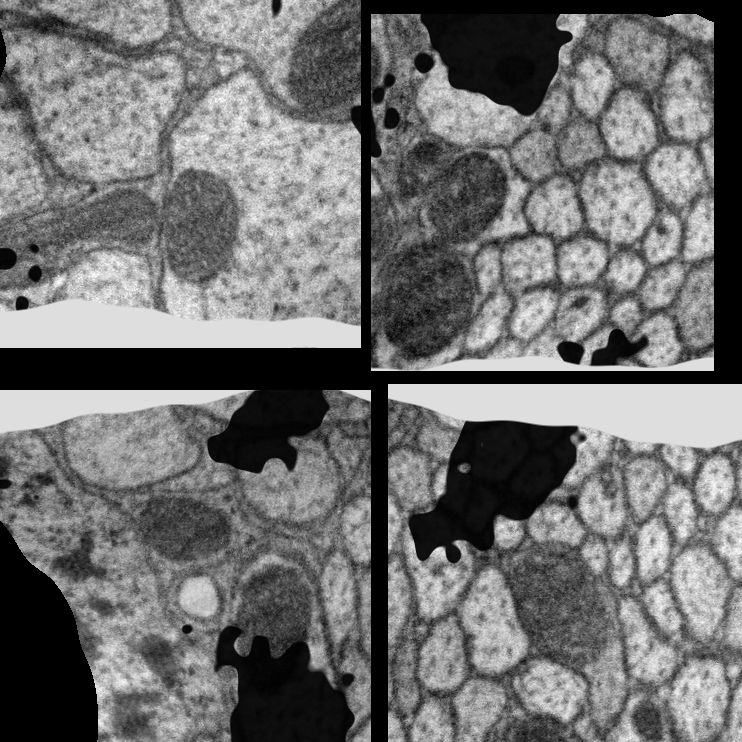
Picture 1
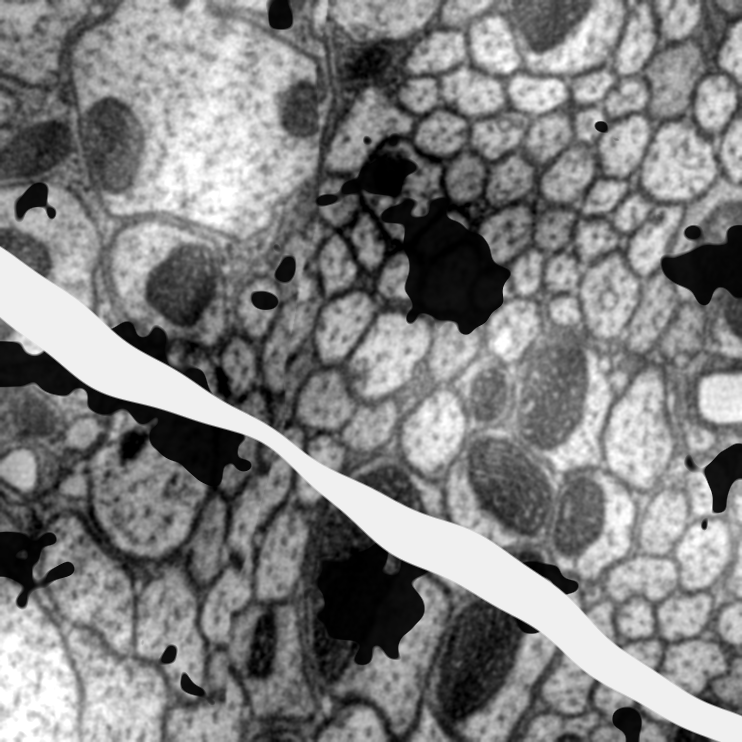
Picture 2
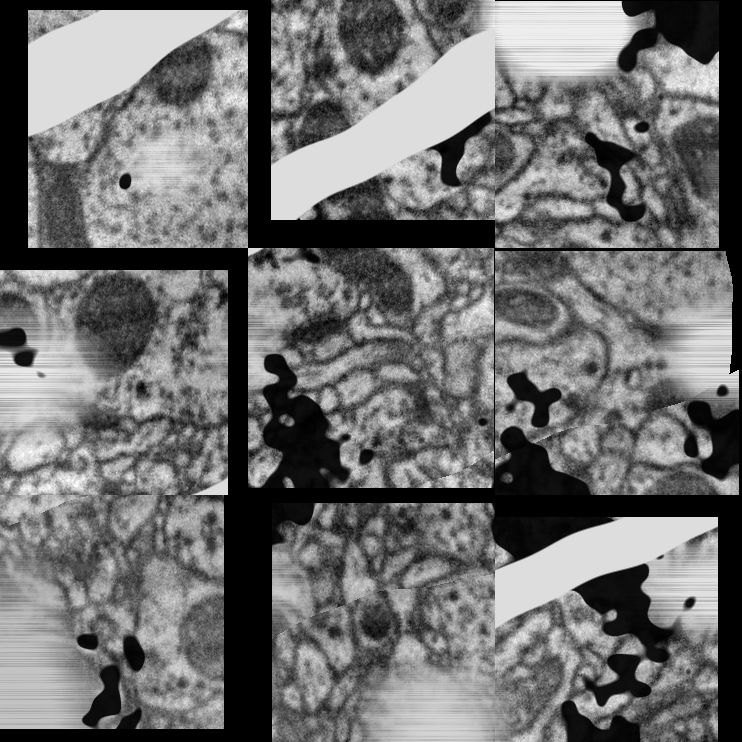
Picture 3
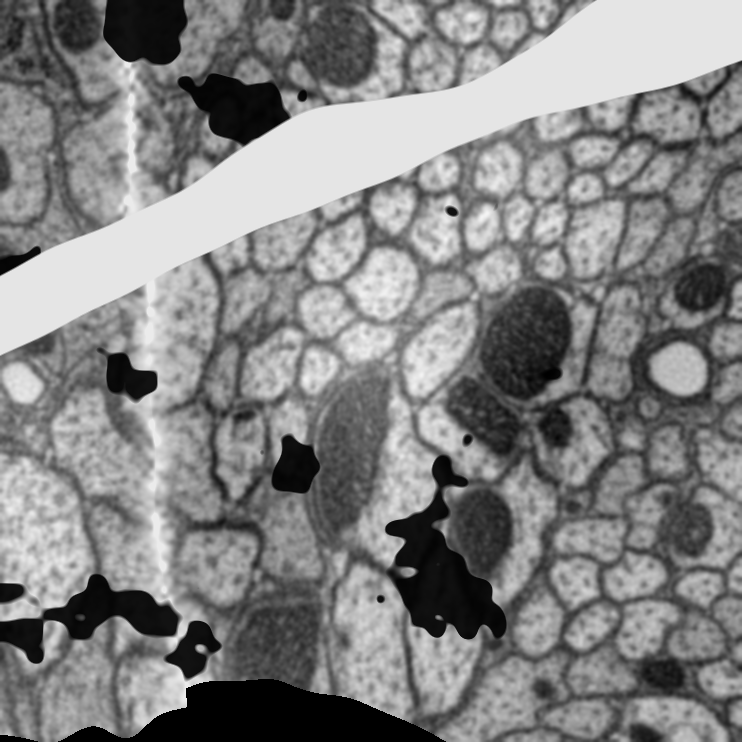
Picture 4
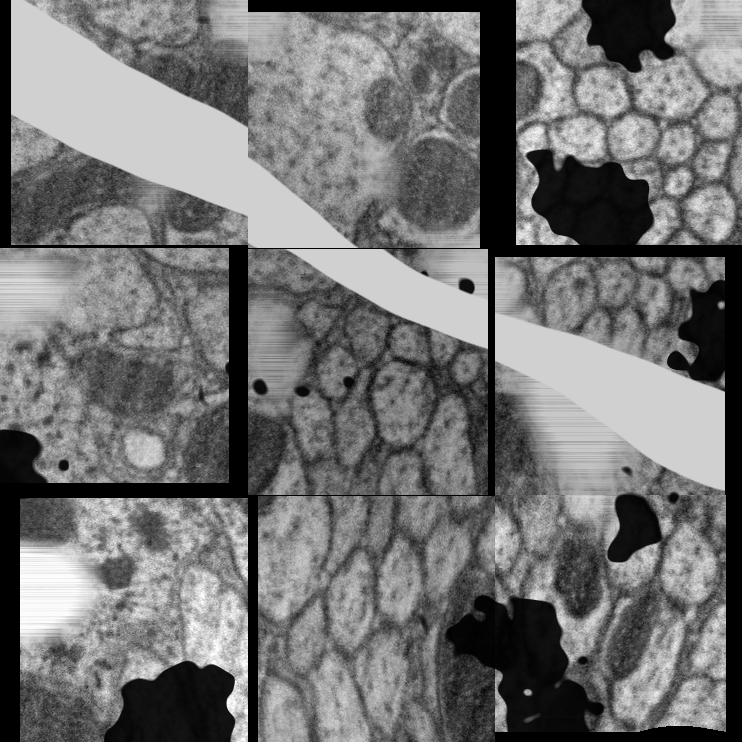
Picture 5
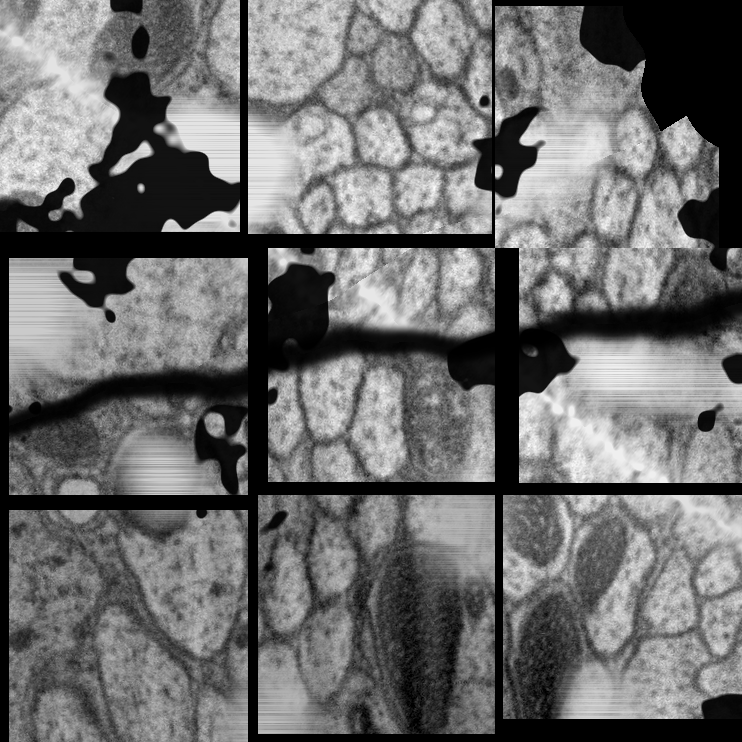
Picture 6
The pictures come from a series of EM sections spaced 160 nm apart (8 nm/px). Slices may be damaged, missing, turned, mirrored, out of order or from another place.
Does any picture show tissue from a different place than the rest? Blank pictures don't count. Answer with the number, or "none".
3

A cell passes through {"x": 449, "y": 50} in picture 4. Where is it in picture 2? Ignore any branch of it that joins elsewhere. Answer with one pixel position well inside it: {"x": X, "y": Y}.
{"x": 466, "y": 174}

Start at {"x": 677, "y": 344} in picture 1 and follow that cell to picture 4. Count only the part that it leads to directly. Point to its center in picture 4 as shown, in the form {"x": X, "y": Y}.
{"x": 609, "y": 111}

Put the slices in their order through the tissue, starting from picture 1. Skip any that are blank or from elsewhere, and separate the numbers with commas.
1, 5, 6, 2, 4

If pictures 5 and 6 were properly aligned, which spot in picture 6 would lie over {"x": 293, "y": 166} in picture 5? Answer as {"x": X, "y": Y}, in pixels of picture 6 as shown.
{"x": 138, "y": 321}

